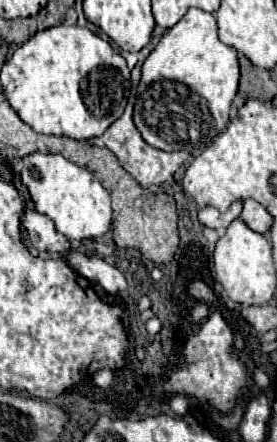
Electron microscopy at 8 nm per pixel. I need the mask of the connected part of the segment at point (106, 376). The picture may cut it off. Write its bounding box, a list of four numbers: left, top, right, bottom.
[94,368,114,388]

